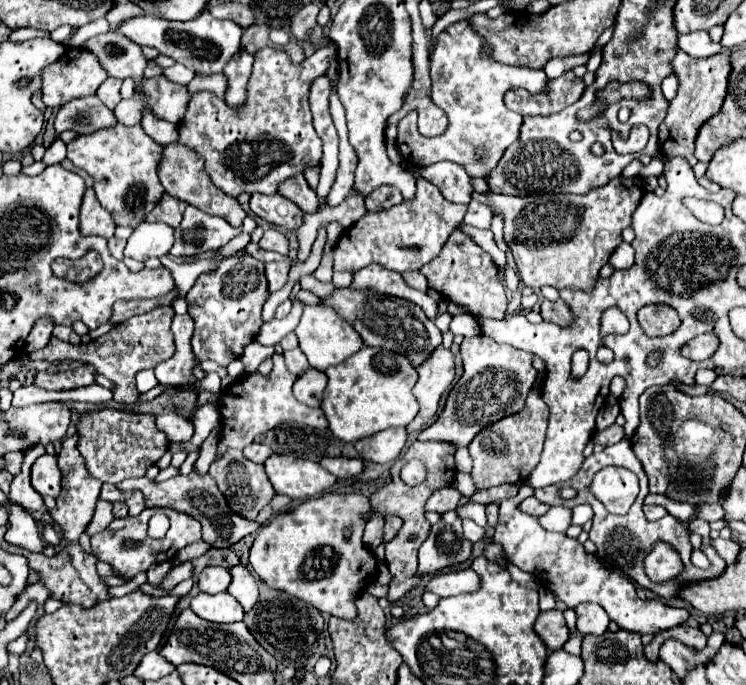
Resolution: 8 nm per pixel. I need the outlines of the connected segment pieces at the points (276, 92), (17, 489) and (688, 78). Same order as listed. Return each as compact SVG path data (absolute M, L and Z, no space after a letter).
M320 46L310 58L292 64L282 50L258 50L248 80L248 96L240 108L228 106L210 92L196 92L184 120L178 124L180 142L206 160L206 172L220 190L234 198L244 192L278 194L278 186L288 176L302 174L320 162L322 142L312 126L308 88L316 76L326 72L334 54L332 46Z
M28 448L28 452L22 452L24 454L24 460L22 460L22 468L20 468L20 474L14 476L12 484L10 484L10 494L8 498L20 506L24 506L28 512L34 512L34 510L40 510L44 506L42 502L42 496L32 488L30 484L30 466L32 462L42 456L46 450L44 448Z
M678 50L678 56L674 60L674 74L680 78L680 88L670 102L664 122L660 124L660 150L666 156L686 156L688 162L694 166L698 162L694 158L696 132L710 116L720 110L726 96L726 84L730 74L728 54L722 52L712 58L690 58L686 52Z

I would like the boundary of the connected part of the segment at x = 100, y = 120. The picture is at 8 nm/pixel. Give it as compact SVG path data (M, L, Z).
M96 94L84 96L80 100L70 100L58 110L56 116L56 132L76 132L76 134L92 134L100 128L114 128L116 114L98 100Z

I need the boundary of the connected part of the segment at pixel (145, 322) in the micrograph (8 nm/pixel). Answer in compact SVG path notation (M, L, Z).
M156 306L154 310L134 316L122 324L116 324L108 334L88 342L88 344L68 344L62 340L52 338L42 350L28 354L32 360L84 360L96 368L102 376L106 376L110 382L114 382L114 400L118 404L134 404L138 400L138 390L136 390L136 372L144 368L154 368L158 362L170 358L174 354L174 338L170 332L170 322L172 322L174 310L172 306Z

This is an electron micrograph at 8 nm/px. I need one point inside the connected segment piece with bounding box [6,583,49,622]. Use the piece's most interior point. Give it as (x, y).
(37, 592)

